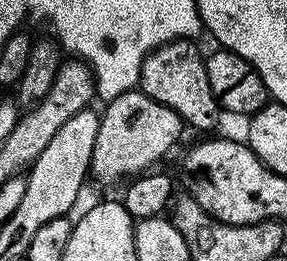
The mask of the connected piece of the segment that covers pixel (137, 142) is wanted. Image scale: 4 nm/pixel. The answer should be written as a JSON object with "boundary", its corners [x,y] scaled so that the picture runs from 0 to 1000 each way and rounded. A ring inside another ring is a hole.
{"boundary":[[[488,337],[446,341],[429,364],[376,375],[380,402],[348,421],[345,517],[331,517],[331,579],[310,628],[321,690],[380,693],[390,678],[436,678],[516,651],[631,525],[631,448],[540,395],[540,379],[495,356]]]}

